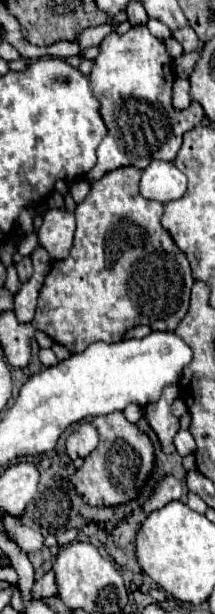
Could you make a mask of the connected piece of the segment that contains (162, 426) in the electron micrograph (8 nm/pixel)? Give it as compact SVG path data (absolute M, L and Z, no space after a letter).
M168 386L164 388L162 396L158 402L152 402L148 406L144 406L144 416L148 420L148 424L152 426L152 430L156 432L162 450L166 454L174 452L174 436L180 430L180 422L178 418L172 414L172 402L178 398L178 386Z

